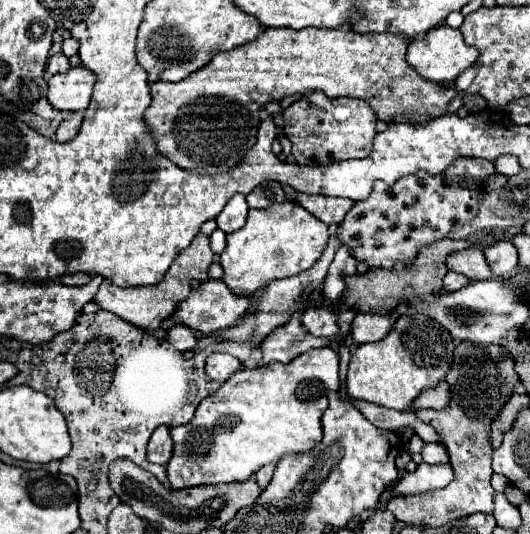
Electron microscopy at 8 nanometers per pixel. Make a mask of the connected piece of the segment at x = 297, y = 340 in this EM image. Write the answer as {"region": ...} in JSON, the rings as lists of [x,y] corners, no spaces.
{"region":[[[293,315],[285,325],[273,329],[263,339],[259,349],[263,353],[265,365],[269,365],[269,363],[287,363],[309,349],[327,347],[331,341],[337,341],[337,339],[323,339],[311,333],[305,333],[301,327],[301,315]]]}

